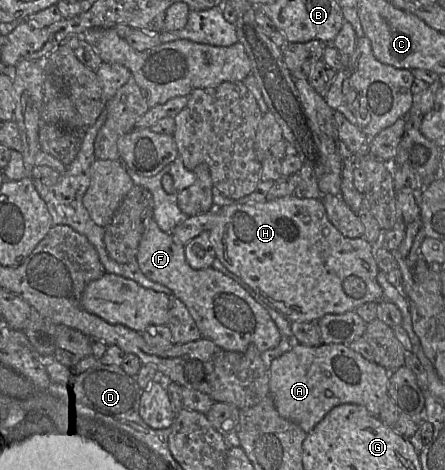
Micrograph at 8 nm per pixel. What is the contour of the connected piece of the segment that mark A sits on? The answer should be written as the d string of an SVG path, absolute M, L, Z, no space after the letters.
M296 343L289 351L272 361L269 376L270 396L273 398L279 415L298 425L307 434L331 409L341 404L361 405L373 417L378 417L383 402L389 397L390 373L382 366L366 360L359 353L342 344L321 344L318 347L308 347Z

